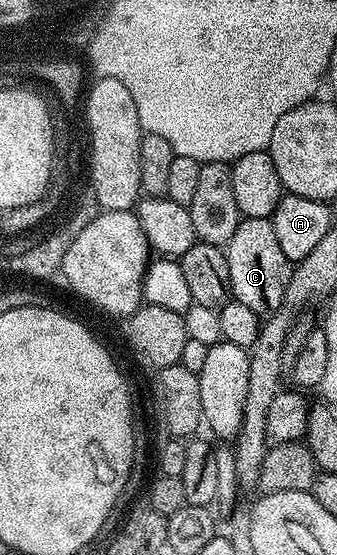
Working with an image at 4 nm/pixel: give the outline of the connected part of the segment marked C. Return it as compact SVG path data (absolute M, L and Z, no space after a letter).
M243 217L237 231L233 231L233 239L227 241L225 252L229 265L230 296L234 300L245 303L245 307L249 307L249 311L253 311L255 316L260 319L266 319L277 312L285 299L285 287L291 278L293 263L287 258L285 251L281 251L281 246L277 244L277 231L273 231L271 218Z

